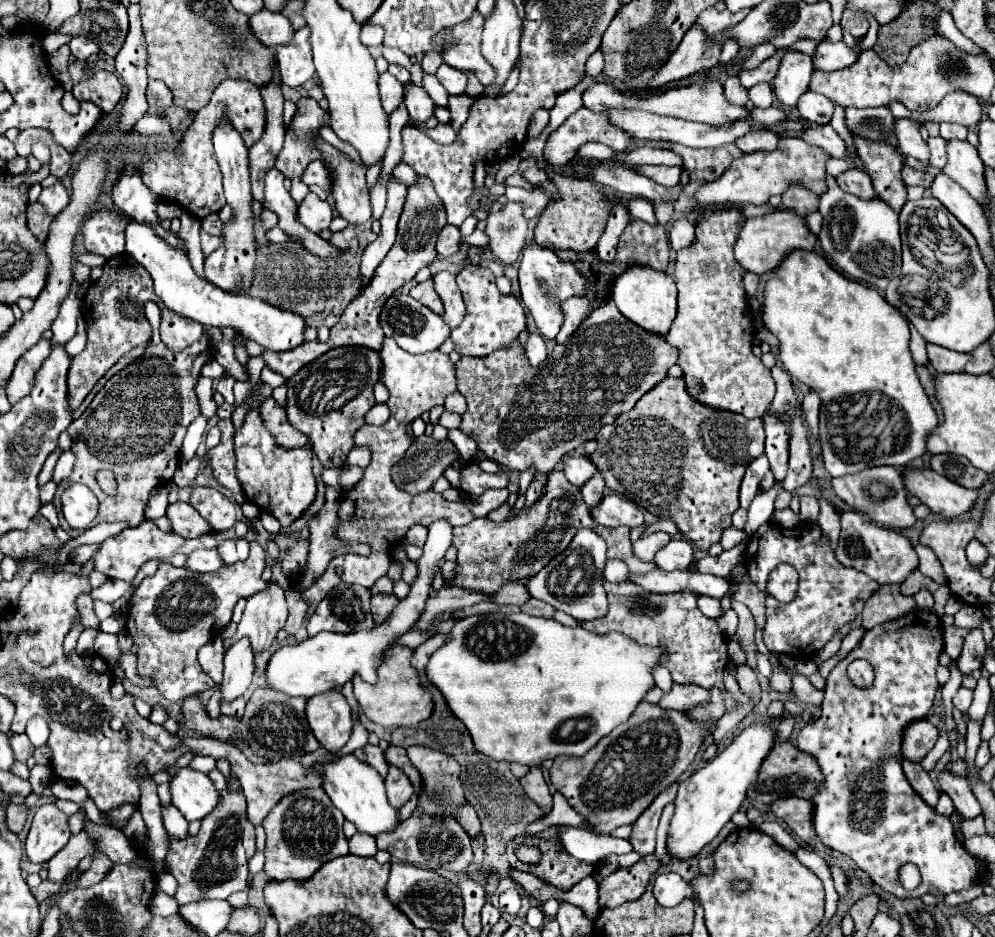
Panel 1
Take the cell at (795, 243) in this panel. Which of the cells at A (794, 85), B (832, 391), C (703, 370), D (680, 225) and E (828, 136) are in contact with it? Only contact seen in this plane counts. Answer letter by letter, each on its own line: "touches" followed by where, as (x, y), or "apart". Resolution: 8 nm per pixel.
A: apart
B: touches (791, 253)
C: touches (733, 248)
D: apart
E: apart

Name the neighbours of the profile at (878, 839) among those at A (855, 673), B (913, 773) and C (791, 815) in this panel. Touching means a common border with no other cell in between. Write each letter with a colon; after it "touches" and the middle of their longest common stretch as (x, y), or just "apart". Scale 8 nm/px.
A: touches (851, 679)
B: touches (912, 788)
C: touches (812, 818)

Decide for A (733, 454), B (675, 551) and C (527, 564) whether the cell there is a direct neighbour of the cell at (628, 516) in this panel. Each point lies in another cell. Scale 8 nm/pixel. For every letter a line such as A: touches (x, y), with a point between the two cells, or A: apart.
A: touches (630, 501)
B: apart
C: touches (604, 526)

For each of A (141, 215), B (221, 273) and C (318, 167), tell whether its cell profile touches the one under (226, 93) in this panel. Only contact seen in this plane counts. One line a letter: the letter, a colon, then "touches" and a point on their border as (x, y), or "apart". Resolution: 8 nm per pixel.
A: touches (147, 186)
B: touches (216, 156)
C: apart

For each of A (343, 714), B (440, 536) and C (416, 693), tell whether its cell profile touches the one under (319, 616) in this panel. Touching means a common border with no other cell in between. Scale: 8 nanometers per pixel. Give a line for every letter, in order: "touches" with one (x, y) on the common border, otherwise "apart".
A: apart
B: touches (342, 632)
C: apart

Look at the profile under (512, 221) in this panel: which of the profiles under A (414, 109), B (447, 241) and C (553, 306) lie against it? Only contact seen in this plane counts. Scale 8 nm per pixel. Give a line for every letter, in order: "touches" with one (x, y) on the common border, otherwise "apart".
A: apart
B: apart
C: touches (520, 250)

